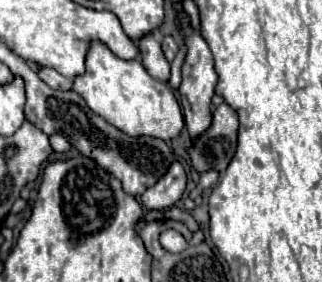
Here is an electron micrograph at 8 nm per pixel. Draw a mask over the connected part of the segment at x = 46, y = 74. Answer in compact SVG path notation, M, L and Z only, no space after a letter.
M42 67L42 69L38 71L38 75L40 75L40 79L42 79L46 85L50 85L52 89L62 89L62 91L70 91L70 89L72 89L72 79L60 75L56 69Z

